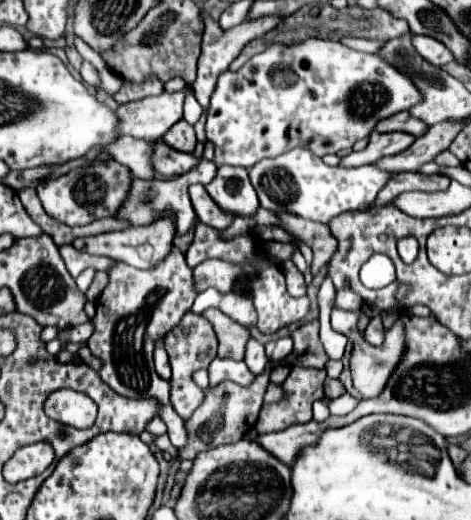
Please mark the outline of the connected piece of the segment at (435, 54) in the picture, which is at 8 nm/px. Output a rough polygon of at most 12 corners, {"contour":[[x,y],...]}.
{"contour":[[412,35],[416,51],[442,67],[454,61],[452,51],[432,37]]}

